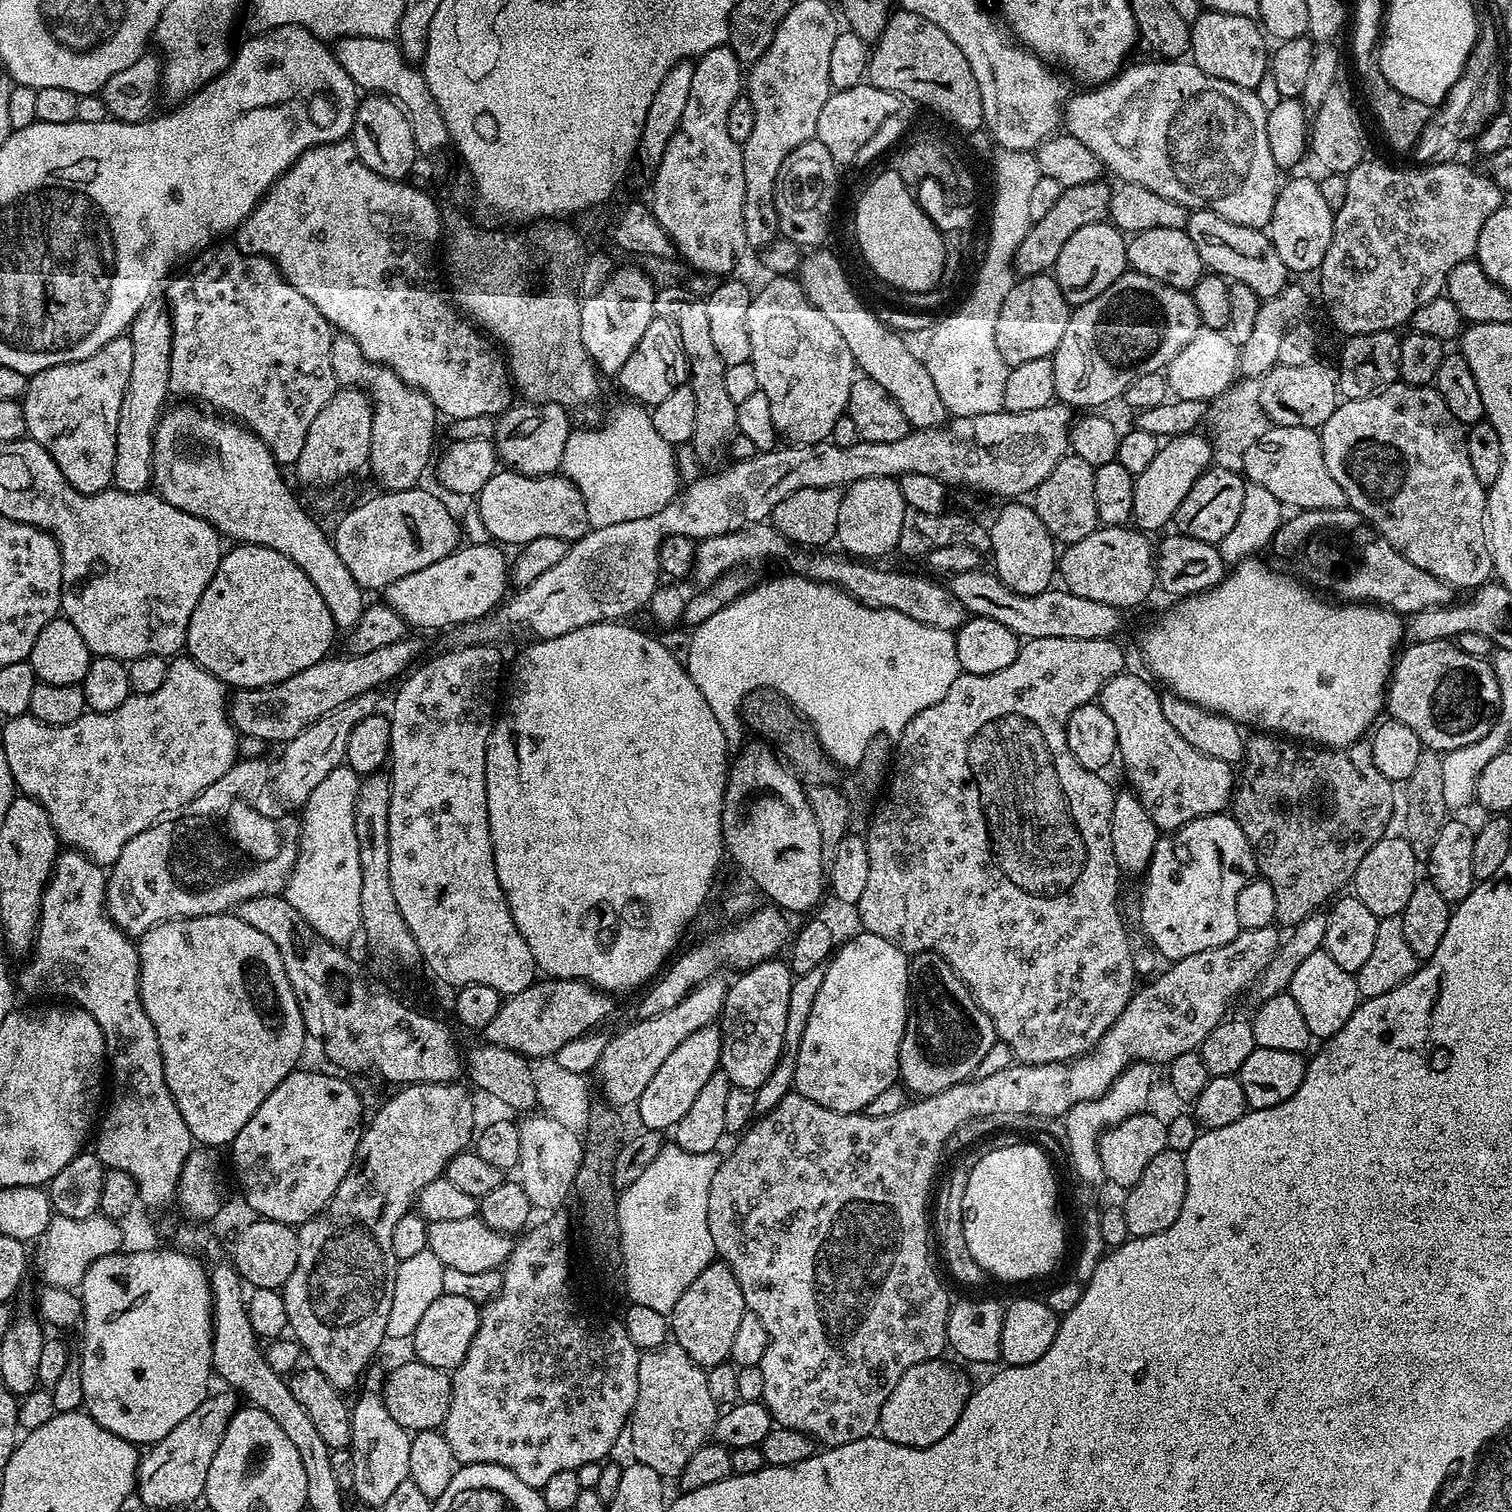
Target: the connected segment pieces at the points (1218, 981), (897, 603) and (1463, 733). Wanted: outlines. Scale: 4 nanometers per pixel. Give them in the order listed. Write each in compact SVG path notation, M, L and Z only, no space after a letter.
M1275 927L1245 928L1237 931L1236 937L1226 946L1214 946L1214 950L1202 950L1202 954L1190 954L1190 958L1182 958L1167 965L1168 969L1157 980L1148 985L1137 987L1133 992L1126 1010L1118 1014L1114 1026L1102 1034L1102 1038L1083 1056L1077 1056L1062 1064L1021 1064L1013 1062L1008 1068L1000 1070L989 1077L969 1078L961 1084L955 1084L942 1094L913 1099L904 1105L902 1110L885 1116L869 1116L864 1112L835 1112L826 1106L818 1106L810 1098L795 1090L788 1092L774 1110L759 1117L746 1132L735 1142L736 1149L729 1156L721 1159L718 1170L714 1174L714 1182L710 1182L708 1195L708 1221L710 1222L710 1238L714 1238L716 1256L734 1270L734 1278L738 1278L738 1286L742 1286L742 1298L747 1311L758 1314L766 1325L768 1345L766 1354L762 1354L760 1369L762 1370L762 1403L768 1407L773 1421L779 1427L790 1430L802 1430L802 1434L811 1436L813 1440L829 1448L837 1448L846 1442L861 1440L873 1435L880 1423L880 1411L890 1398L890 1390L898 1386L898 1378L910 1370L910 1366L921 1364L927 1360L941 1359L948 1348L948 1309L950 1299L932 1260L928 1257L928 1240L930 1244L930 1197L934 1192L932 1179L936 1176L936 1167L940 1164L940 1151L944 1143L955 1137L956 1131L966 1121L978 1119L981 1116L1048 1116L1063 1117L1078 1102L1086 1102L1098 1098L1106 1092L1130 1065L1137 1062L1147 1062L1153 1066L1167 1066L1178 1054L1186 1054L1199 1049L1200 1044L1218 1026L1220 1021L1229 1015L1228 1007L1251 986L1263 977L1265 970L1272 965L1272 959L1278 955L1282 943L1281 933L1276 933Z
M771 523L752 524L730 534L711 536L699 541L696 544L694 577L696 576L697 585L707 586L727 572L743 569L743 564L760 564L763 560L773 560L776 564L785 564L789 573L804 576L819 584L832 584L835 588L841 588L868 608L898 610L898 614L906 614L906 618L914 618L914 622L922 622L922 626L955 632L969 619L970 614L962 606L962 602L958 602L958 598L954 598L954 594L939 579L915 576L912 572L895 572L892 568L875 568L875 563L860 558L847 558L842 554L834 556L828 551L830 550L801 550L777 528L773 528Z
M1439 640L1408 644L1395 657L1386 689L1386 712L1391 719L1402 722L1402 726L1410 726L1410 730L1418 734L1421 745L1425 749L1441 754L1456 751L1459 753L1472 744L1480 743L1480 739L1491 732L1499 710L1498 678L1494 674L1491 663L1488 660L1470 658L1470 654L1456 647L1453 641Z

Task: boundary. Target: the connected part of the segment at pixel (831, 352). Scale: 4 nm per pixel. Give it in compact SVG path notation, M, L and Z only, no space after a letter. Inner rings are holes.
M778 276L769 281L761 292L753 295L746 314L746 330L750 330L750 363L754 366L754 374L758 374L760 391L766 394L766 402L770 402L770 415L774 417L777 433L783 439L785 436L789 445L823 444L831 437L834 422L848 411L850 386L858 378L856 360L850 354L850 346L846 346L846 338L838 334L822 310L808 301L799 279Z

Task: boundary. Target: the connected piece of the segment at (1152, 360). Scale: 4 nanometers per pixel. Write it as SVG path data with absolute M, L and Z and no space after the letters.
M1125 270L1112 285L1102 290L1102 294L1098 294L1098 298L1090 298L1090 302L1071 309L1066 334L1062 334L1062 342L1058 342L1050 357L1054 366L1056 400L1073 410L1100 410L1111 400L1119 401L1130 382L1142 378L1142 374L1164 372L1174 354L1178 354L1190 338L1197 336L1201 327L1198 306L1194 306L1188 292L1154 282L1154 278L1146 278L1146 274Z

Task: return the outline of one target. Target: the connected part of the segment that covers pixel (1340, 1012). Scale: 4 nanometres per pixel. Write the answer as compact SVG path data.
M1323 950L1310 954L1310 958L1305 958L1302 966L1294 970L1294 978L1290 978L1286 992L1293 996L1298 1009L1302 1010L1306 1026L1309 1027L1311 1035L1316 1038L1318 1036L1327 1038L1338 1034L1338 1030L1346 1026L1357 1004L1362 1000L1355 975L1338 966L1338 962L1334 962L1332 955Z

